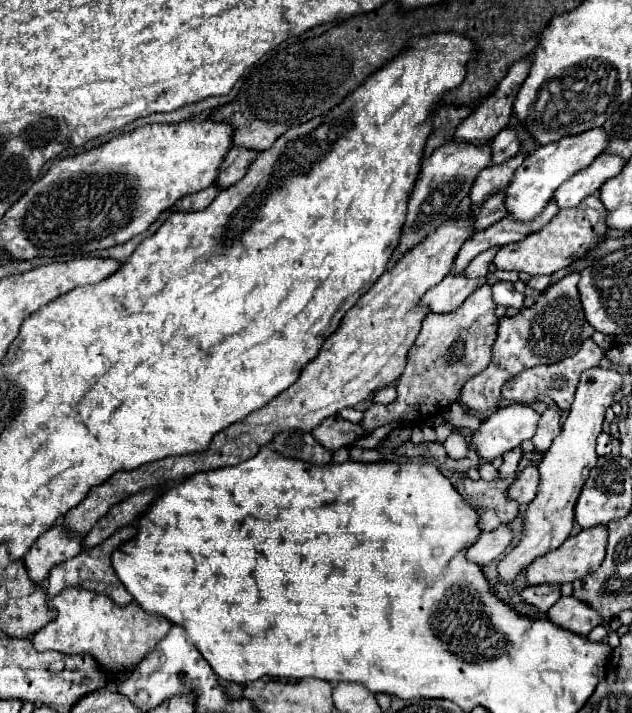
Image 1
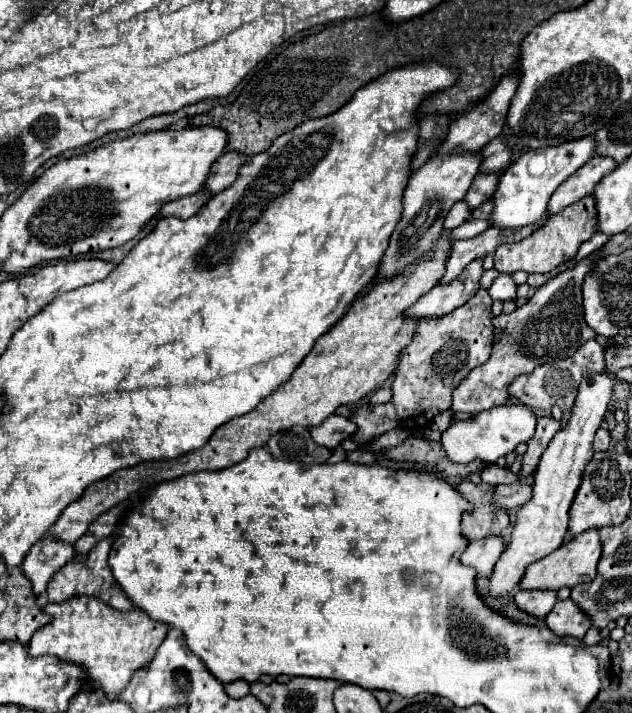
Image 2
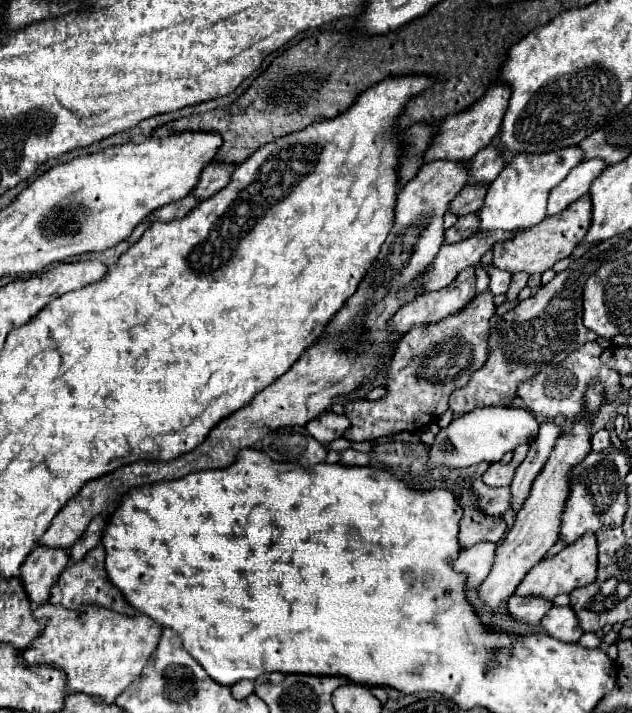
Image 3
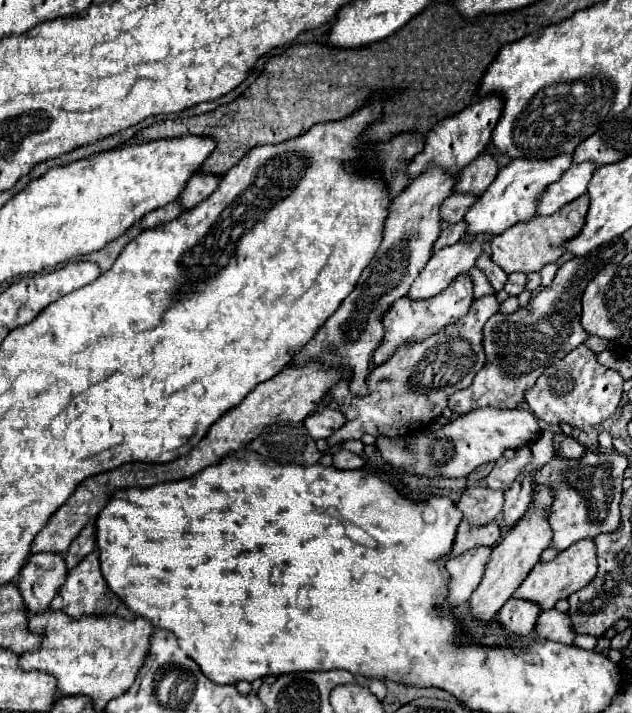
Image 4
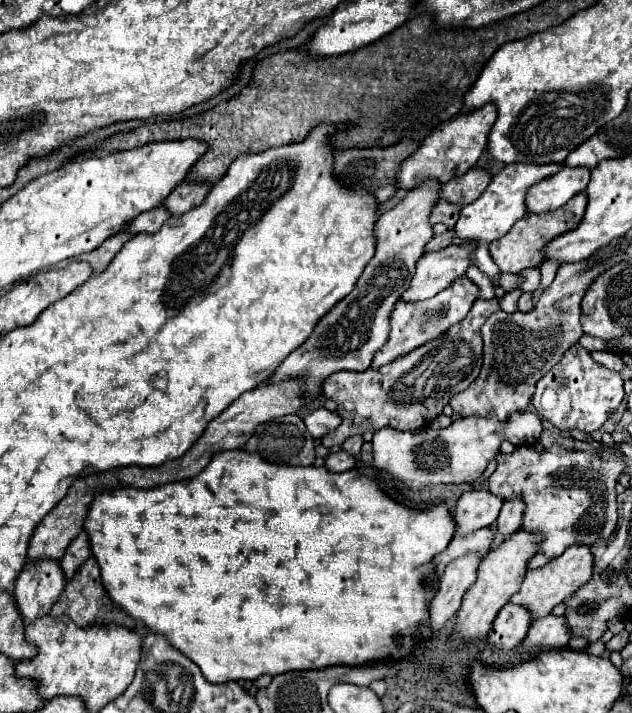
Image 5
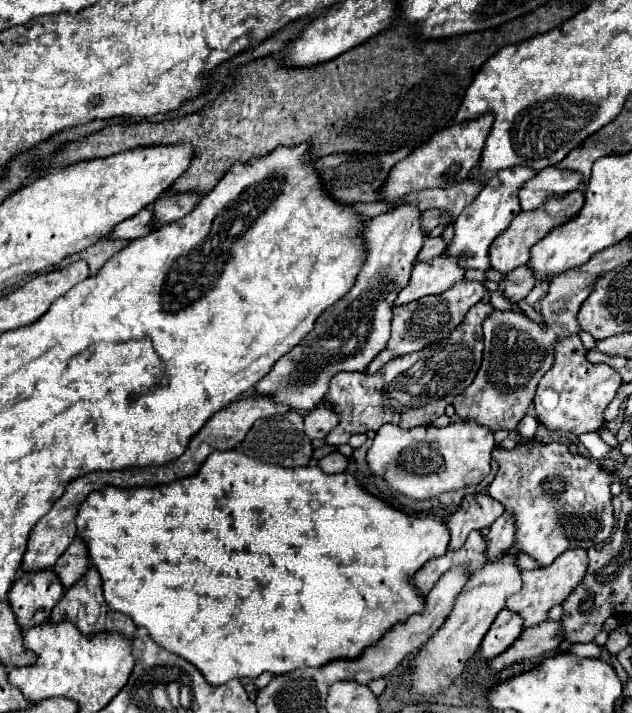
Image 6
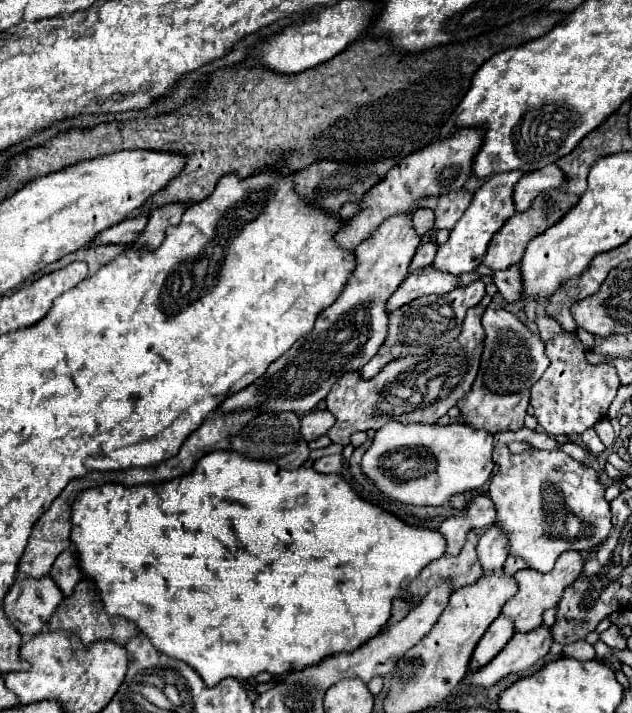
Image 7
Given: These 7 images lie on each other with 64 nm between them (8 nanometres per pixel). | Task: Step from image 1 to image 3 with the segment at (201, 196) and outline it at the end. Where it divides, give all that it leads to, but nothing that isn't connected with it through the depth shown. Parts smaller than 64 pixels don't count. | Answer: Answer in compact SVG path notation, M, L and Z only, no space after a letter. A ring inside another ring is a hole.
M188 194L186 198L182 198L180 202L174 202L174 204L168 204L164 208L158 208L152 218L158 218L158 220L172 220L172 218L184 218L200 200L194 198L194 194Z

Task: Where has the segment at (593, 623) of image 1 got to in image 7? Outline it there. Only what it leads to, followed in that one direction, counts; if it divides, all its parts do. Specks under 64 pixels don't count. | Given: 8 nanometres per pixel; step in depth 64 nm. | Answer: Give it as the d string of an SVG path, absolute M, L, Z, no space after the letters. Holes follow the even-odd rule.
M546 626L536 628L536 632L516 632L512 640L506 644L506 648L484 668L480 668L476 674L470 674L466 678L466 686L492 686L500 678L516 672L528 670L534 662L544 658L550 652L552 630Z

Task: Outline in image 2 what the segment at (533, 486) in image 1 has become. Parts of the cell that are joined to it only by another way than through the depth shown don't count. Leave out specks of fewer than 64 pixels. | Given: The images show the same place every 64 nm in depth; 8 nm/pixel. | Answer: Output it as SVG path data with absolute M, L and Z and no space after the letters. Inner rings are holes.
M528 476L528 480L516 480L514 484L498 486L494 492L494 500L498 508L520 508L532 498L532 484L534 476Z

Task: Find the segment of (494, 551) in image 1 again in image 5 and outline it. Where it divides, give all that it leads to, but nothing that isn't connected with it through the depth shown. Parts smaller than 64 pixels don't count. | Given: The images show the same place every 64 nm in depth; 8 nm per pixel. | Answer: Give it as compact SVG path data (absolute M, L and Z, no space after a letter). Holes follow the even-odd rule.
M468 554L452 560L440 578L436 598L430 602L430 626L422 628L422 636L430 638L442 630L442 626L458 612L464 592L476 582L480 554Z

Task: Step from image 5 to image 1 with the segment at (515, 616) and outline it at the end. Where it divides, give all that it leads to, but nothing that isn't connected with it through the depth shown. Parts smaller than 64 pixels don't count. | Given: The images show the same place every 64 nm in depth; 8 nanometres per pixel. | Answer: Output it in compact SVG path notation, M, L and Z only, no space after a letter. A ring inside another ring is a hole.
M538 584L538 586L528 586L522 592L522 598L540 608L540 612L548 612L550 606L556 604L556 600L560 598L560 586L558 584Z

